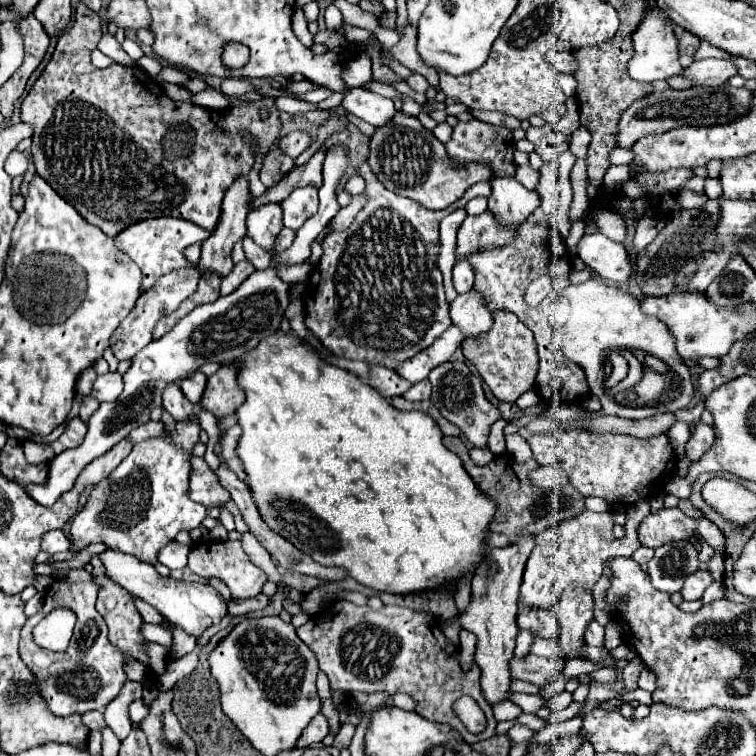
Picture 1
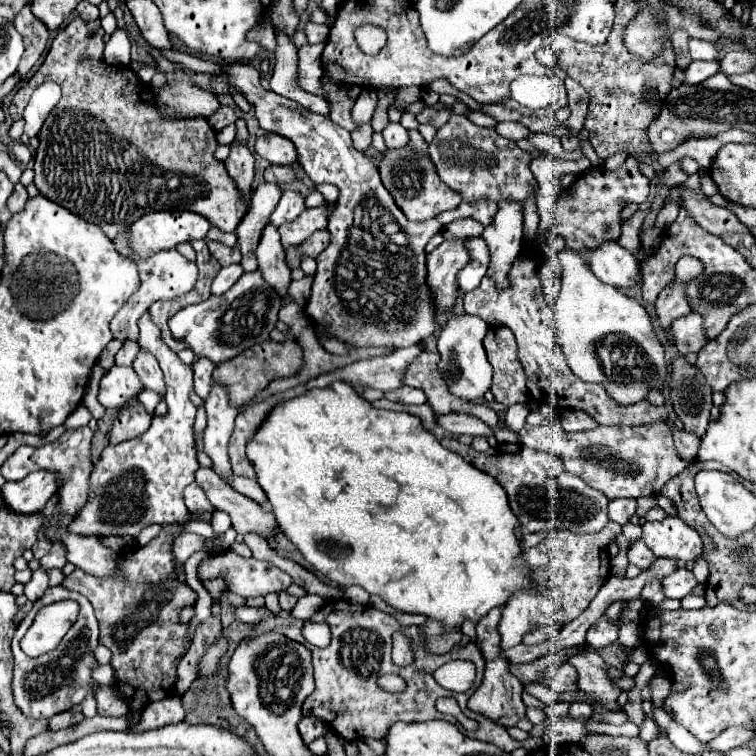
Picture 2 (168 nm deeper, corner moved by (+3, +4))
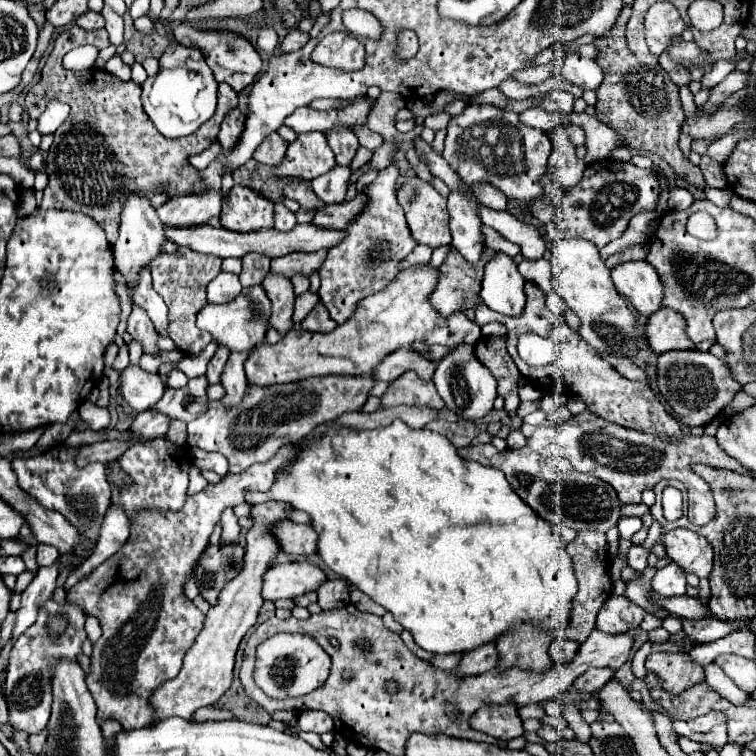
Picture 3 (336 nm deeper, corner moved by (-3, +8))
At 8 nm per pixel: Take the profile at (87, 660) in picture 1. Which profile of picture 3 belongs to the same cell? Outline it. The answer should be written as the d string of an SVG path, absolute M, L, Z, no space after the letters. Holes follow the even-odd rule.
M48 599L38 613L38 619L34 625L30 625L14 643L12 653L10 653L10 663L6 669L6 683L4 683L4 693L6 693L6 703L10 709L10 723L16 729L22 729L26 733L38 733L48 725L50 719L50 707L52 707L52 669L56 663L66 657L70 661L78 661L78 655L82 655L82 643L86 641L86 631L84 631L84 621L86 613L80 609L80 605L72 605L70 601L56 603L54 599ZM56 613L66 613L68 617L68 629L58 641L50 641L46 637L44 625L48 615Z

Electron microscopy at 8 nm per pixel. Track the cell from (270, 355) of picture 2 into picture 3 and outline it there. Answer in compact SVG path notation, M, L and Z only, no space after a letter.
M414 265L402 271L392 285L360 301L356 313L330 333L312 331L288 331L282 341L270 345L262 343L250 351L244 363L250 385L270 387L278 383L292 383L314 375L368 375L386 355L400 347L410 347L416 341L428 341L428 345L456 345L460 341L476 343L482 333L480 327L466 317L464 311L452 317L442 317L432 309L430 295L440 281L440 269L428 265Z

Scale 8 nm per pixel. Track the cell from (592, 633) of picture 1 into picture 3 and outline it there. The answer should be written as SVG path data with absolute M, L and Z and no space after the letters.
M612 595L602 605L596 617L596 629L602 633L628 633L632 629L638 629L646 611L626 599L624 595Z

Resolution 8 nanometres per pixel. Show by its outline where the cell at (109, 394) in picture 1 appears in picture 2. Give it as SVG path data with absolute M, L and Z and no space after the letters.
M114 365L100 381L98 401L108 409L120 409L134 397L138 397L142 391L144 385L138 381L138 375L132 367Z

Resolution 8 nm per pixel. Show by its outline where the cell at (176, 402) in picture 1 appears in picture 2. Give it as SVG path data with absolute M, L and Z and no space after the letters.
M140 347L140 351L138 351L132 367L138 373L140 381L146 385L146 389L154 389L154 391L158 391L158 393L164 395L166 389L164 389L162 371L160 371L160 365L158 365L156 357L150 351L146 351L146 349Z

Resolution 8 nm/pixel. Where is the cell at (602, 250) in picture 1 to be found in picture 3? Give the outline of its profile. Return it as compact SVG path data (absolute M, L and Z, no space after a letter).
M626 261L610 269L612 281L636 311L652 315L660 309L662 283L656 269L648 261Z

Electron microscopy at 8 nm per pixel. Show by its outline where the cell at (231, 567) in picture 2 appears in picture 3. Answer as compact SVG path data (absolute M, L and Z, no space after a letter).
M282 563L272 565L264 575L262 597L276 601L276 599L294 599L308 591L318 589L326 581L326 575L312 563Z

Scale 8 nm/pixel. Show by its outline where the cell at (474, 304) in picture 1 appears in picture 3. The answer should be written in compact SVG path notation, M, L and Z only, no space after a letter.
M468 343L454 345L452 351L438 361L438 367L434 373L434 385L440 397L446 401L446 407L454 411L460 419L484 417L492 409L492 403L498 395L496 379L492 377L492 373L488 373L488 369L484 369L484 365L480 365L480 361L476 361L474 345L468 345Z

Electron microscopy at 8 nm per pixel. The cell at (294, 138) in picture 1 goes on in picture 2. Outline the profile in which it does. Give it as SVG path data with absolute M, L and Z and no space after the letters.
M266 133L266 135L258 137L254 149L262 159L266 159L272 165L292 165L292 163L296 163L294 145L290 145L290 141L286 141L286 137Z

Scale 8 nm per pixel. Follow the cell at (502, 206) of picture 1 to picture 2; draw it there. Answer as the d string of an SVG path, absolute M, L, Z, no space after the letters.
M512 201L498 203L494 221L484 229L482 239L490 249L490 265L486 275L496 283L496 289L508 289L508 273L522 249L522 205Z

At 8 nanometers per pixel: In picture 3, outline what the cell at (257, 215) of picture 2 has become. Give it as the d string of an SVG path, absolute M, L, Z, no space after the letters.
M248 253L242 257L242 261L244 261L244 267L240 273L240 283L244 287L262 283L264 275L270 271L270 259L260 257L260 253Z

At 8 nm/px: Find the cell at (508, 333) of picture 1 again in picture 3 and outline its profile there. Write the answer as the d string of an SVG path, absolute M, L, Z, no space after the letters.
M482 337L476 343L476 357L492 371L498 381L498 395L504 397L504 409L514 413L520 405L520 371L506 351L506 337Z

